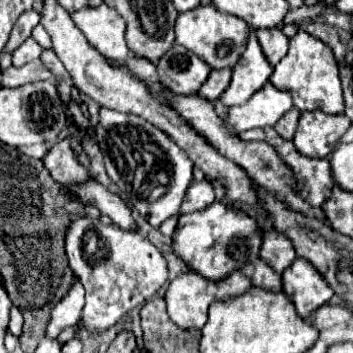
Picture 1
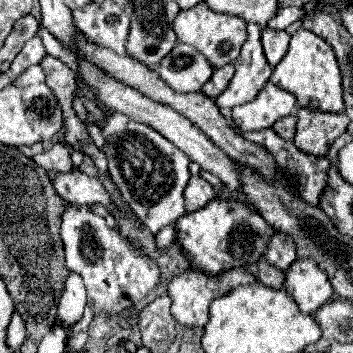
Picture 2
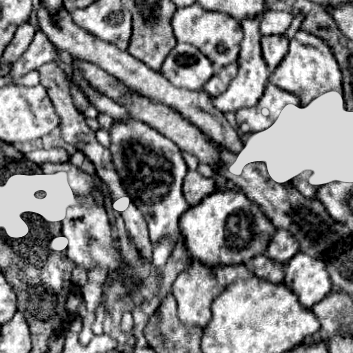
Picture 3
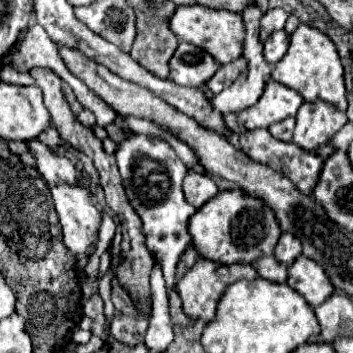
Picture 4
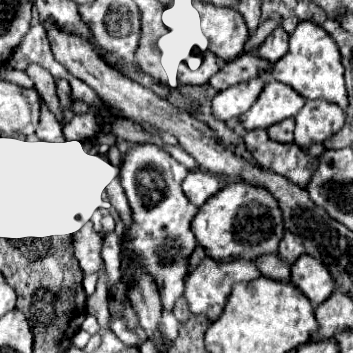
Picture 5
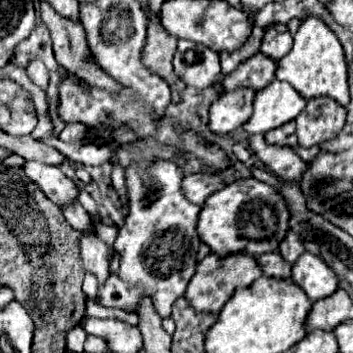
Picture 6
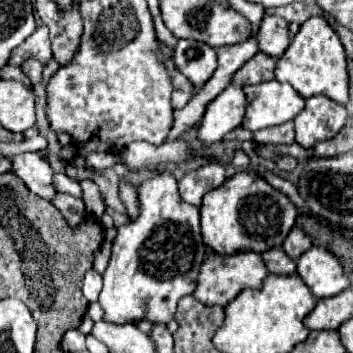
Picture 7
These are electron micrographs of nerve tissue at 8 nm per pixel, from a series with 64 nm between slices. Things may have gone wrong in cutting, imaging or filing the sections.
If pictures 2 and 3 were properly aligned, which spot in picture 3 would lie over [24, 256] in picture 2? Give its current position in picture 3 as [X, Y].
[25, 254]

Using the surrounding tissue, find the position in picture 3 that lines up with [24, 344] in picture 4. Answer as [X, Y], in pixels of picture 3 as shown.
[26, 342]

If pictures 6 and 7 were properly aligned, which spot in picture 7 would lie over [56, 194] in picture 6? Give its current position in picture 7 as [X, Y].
[54, 197]

